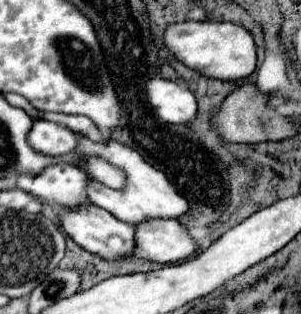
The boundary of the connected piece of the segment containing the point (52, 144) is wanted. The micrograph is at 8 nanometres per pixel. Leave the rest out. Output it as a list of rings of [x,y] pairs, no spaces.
[[[35,121],[29,129],[29,147],[49,157],[63,157],[77,147],[77,133],[71,129],[51,123],[51,121]]]

